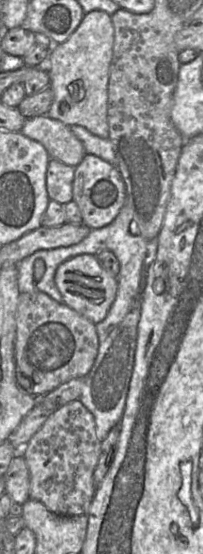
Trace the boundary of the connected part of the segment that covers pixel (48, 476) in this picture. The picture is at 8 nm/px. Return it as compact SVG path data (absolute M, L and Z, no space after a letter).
M77 399L55 410L21 451L30 476L30 498L40 501L51 512L62 516L87 515L97 487L93 474L100 456L101 442L96 436L91 412Z

